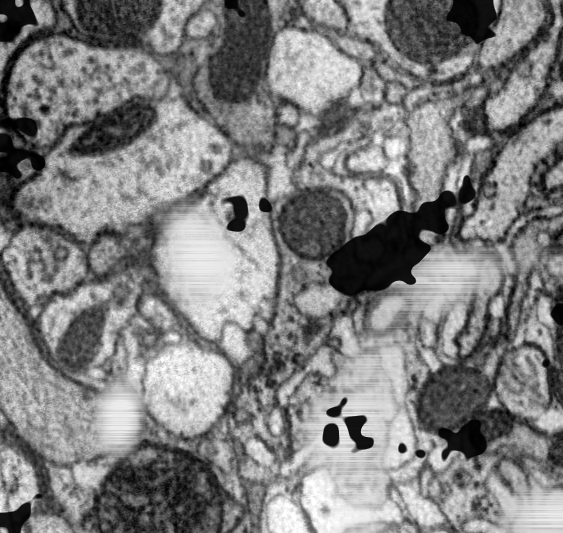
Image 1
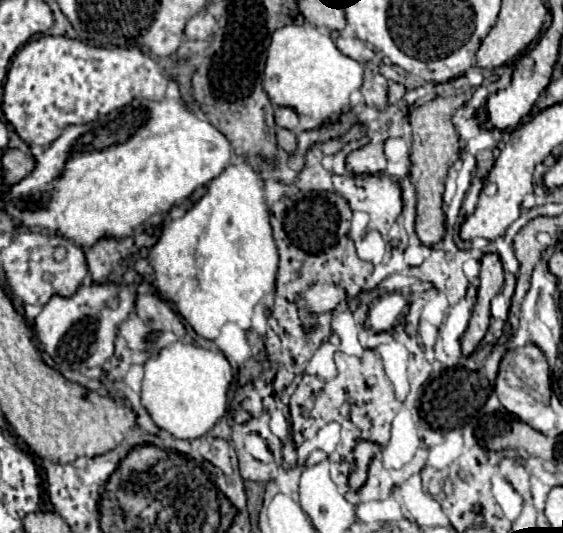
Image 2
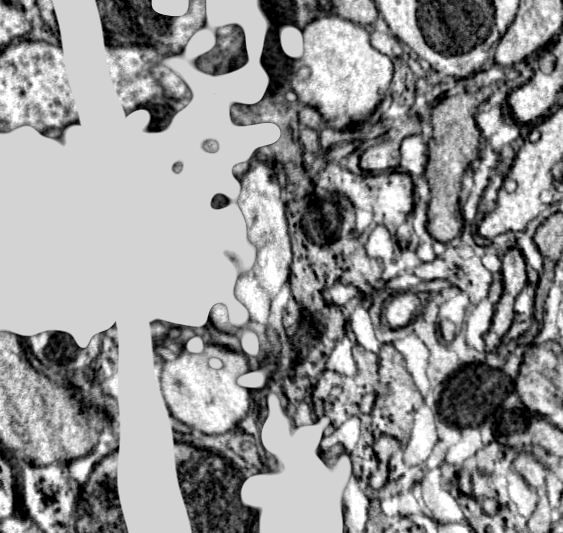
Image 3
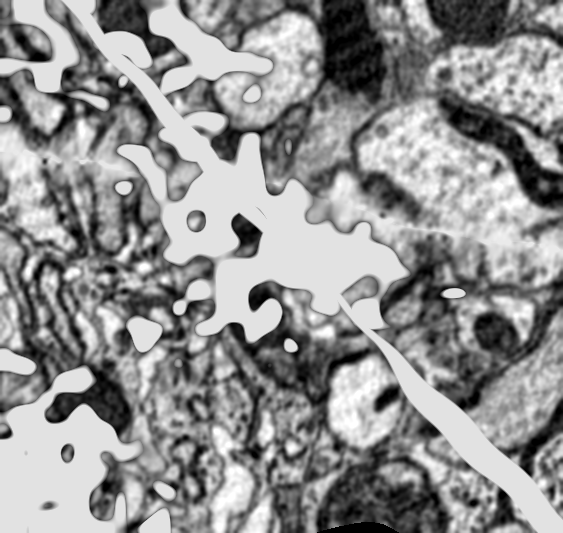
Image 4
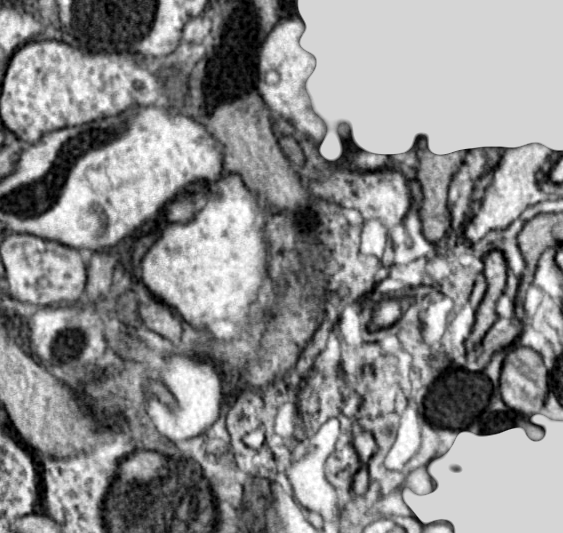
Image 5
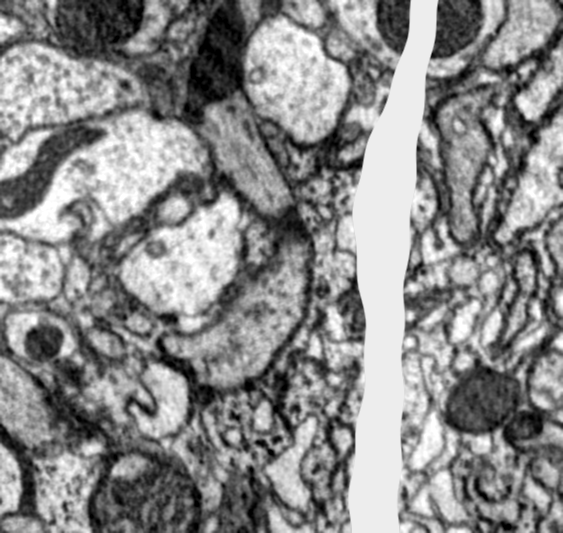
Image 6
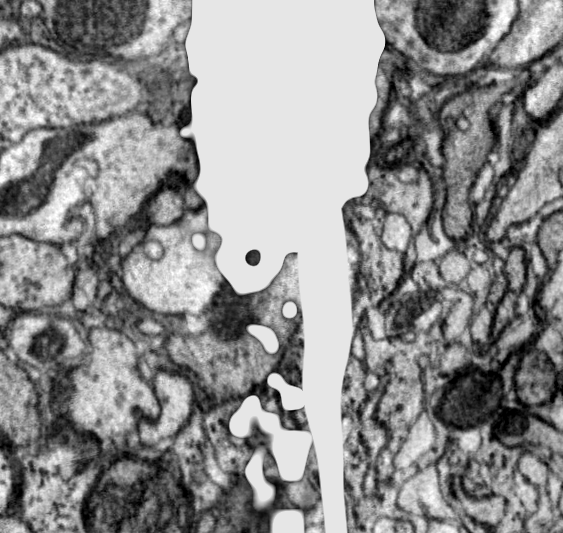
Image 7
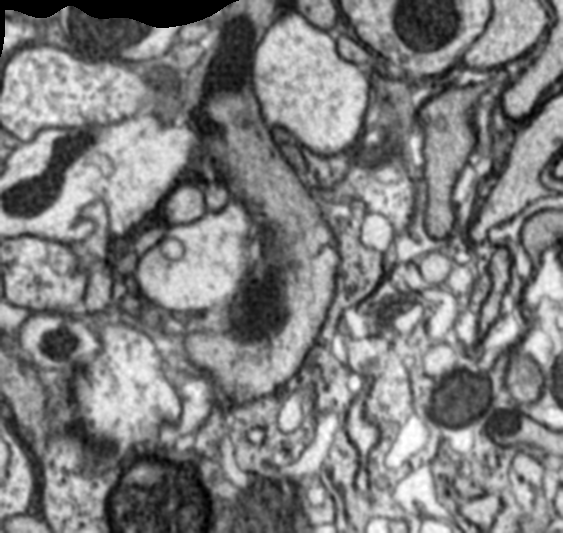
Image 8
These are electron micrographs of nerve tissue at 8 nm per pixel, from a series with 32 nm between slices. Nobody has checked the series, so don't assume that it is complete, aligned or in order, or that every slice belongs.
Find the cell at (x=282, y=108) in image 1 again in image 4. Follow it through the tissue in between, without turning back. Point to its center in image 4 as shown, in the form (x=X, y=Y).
(x=294, y=116)

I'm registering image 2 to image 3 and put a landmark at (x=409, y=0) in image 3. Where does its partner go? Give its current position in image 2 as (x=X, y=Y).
(x=379, y=5)

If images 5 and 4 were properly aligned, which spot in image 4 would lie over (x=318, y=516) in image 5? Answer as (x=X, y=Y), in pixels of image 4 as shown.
(x=231, y=520)

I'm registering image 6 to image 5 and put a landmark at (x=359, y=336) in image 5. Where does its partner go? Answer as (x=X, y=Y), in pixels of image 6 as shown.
(x=342, y=335)

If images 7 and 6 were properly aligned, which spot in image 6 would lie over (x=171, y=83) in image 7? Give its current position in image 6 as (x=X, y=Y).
(x=167, y=82)

